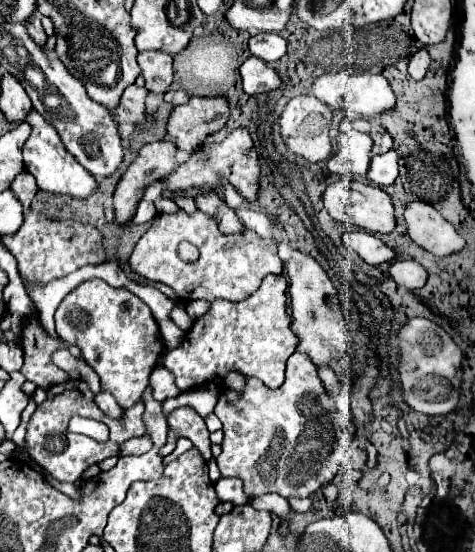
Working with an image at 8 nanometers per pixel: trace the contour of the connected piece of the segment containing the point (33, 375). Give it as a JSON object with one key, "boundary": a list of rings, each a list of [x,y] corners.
{"boundary":[[[36,316],[26,318],[22,336],[24,336],[24,348],[22,348],[24,364],[20,372],[30,382],[34,382],[44,390],[54,384],[62,384],[68,378],[68,374],[50,364],[50,352],[54,352],[54,348],[62,348],[62,340],[50,340],[50,336],[46,336]]]}

